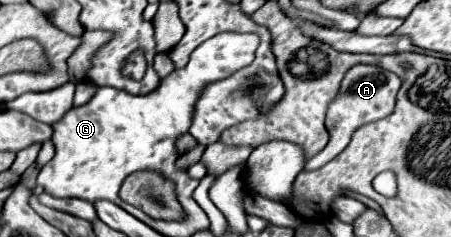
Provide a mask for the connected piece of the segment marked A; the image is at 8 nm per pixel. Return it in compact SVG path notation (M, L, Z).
M364 64L353 65L343 77L341 95L327 109L325 125L329 131L329 143L321 153L317 153L317 157L313 157L305 163L305 171L321 169L329 161L333 161L349 145L353 131L359 129L361 125L367 125L367 123L373 123L373 121L379 121L379 119L391 115L395 109L395 95L399 91L399 87L401 87L401 79L381 67Z

